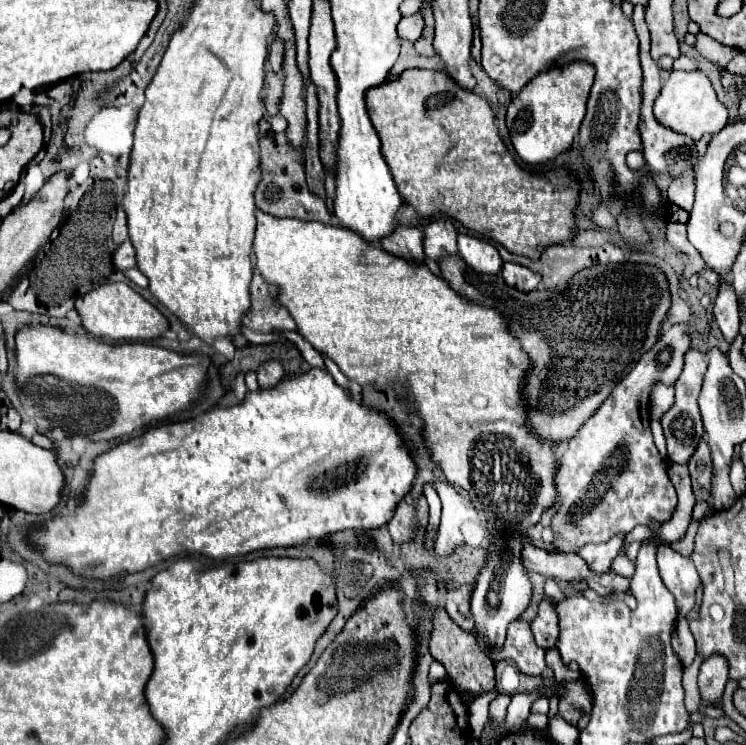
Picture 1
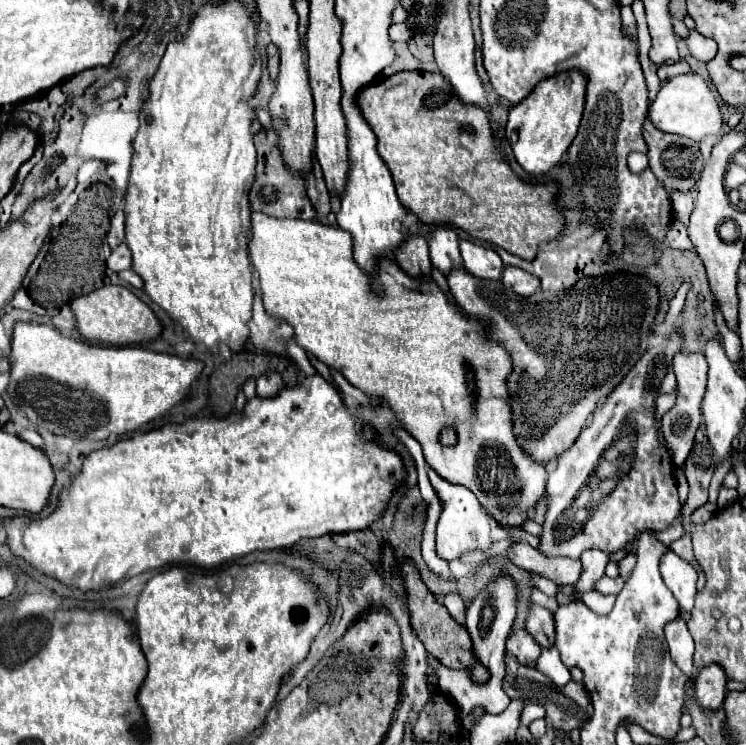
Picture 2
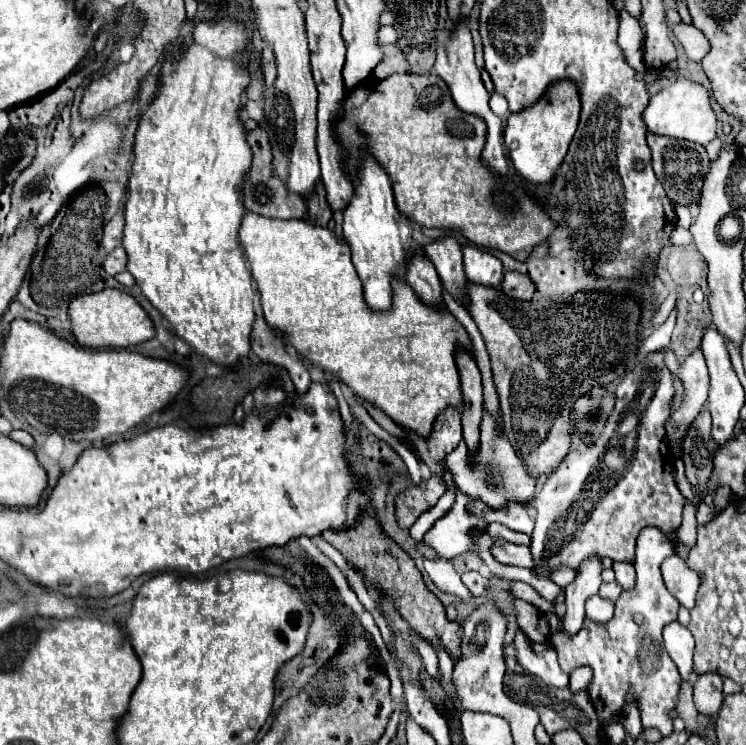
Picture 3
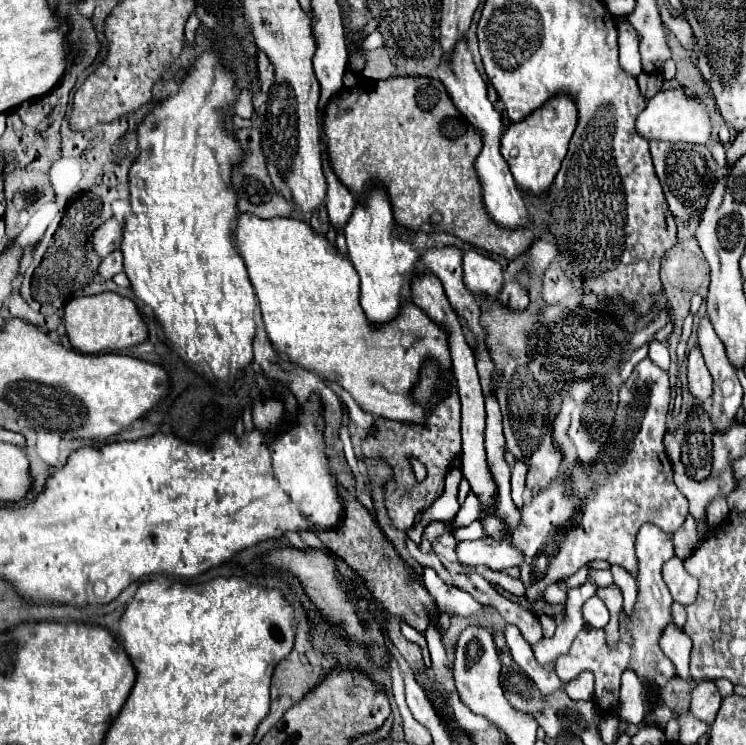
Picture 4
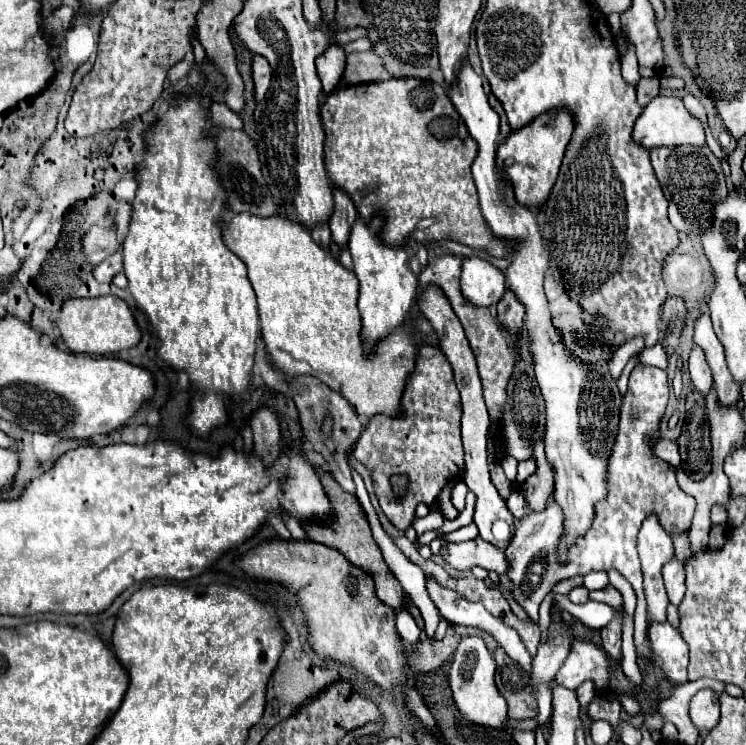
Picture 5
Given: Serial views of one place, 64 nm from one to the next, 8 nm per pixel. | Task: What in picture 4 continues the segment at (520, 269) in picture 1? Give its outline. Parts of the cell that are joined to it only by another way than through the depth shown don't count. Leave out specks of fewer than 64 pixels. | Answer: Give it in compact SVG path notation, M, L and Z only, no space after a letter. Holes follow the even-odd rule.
M508 280L508 282L504 282L504 286L502 286L502 290L500 290L500 294L498 294L508 306L512 306L512 308L524 308L524 306L528 306L528 292L526 290L520 290L520 284L518 284L518 280Z

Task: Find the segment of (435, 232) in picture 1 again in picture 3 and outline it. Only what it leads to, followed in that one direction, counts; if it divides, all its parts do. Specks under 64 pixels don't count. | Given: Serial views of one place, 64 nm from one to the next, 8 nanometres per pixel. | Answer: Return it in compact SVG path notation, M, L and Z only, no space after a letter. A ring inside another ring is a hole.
M444 236L426 248L428 258L434 262L436 272L444 284L444 288L460 302L460 284L464 284L464 266L462 266L462 248L454 236Z

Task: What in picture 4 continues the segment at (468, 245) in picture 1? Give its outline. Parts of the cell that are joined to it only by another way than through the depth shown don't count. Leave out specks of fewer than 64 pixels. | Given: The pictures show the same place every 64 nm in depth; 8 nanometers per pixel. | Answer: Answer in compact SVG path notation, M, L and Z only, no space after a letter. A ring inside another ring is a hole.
M476 250L464 252L464 282L470 292L488 292L488 296L498 296L504 286L502 268L490 256Z

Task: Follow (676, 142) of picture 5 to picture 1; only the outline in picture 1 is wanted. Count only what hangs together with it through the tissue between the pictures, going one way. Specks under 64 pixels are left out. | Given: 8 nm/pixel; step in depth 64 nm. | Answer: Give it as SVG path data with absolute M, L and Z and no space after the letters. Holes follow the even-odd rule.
M672 72L654 102L654 116L666 128L682 132L692 140L700 140L704 134L716 134L728 122L728 110L718 100L704 72Z

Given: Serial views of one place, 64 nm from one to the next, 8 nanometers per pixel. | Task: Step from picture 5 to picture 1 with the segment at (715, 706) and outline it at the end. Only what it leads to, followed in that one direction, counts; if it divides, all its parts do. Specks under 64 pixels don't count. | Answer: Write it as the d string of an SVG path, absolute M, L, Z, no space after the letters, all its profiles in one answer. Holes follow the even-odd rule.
M712 654L700 666L698 684L700 684L702 700L706 700L710 704L716 704L724 694L726 682L728 682L728 662L726 662L724 656Z

